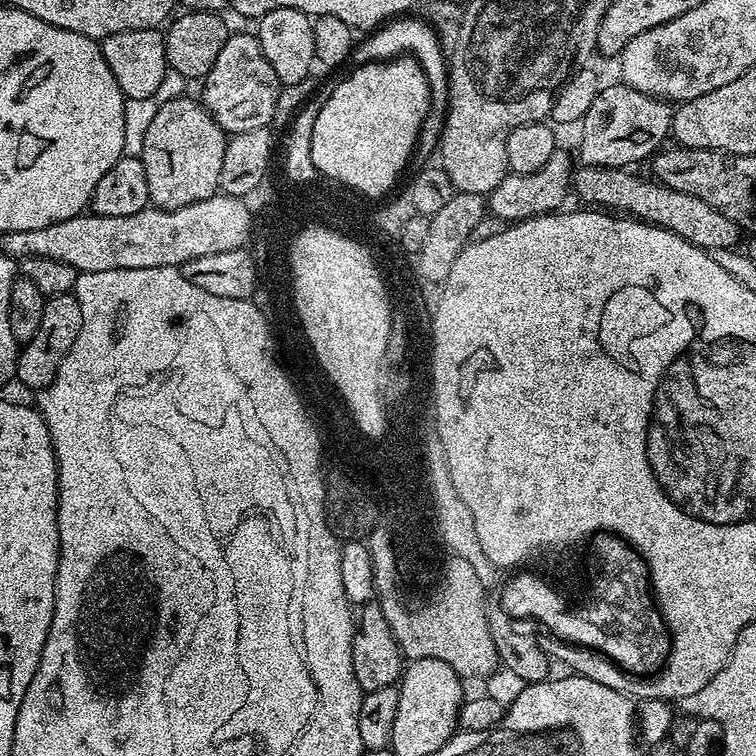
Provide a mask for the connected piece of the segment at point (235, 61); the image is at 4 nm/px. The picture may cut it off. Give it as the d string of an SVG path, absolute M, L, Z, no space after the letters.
M251 31L229 35L226 46L214 62L214 66L203 77L204 109L218 122L225 134L264 130L272 124L274 110L278 106L278 94L282 87L280 79L274 74L274 66L266 62L262 54L260 39Z

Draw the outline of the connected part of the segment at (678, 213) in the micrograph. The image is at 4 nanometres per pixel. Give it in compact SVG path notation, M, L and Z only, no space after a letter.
M583 165L573 173L573 189L584 201L590 203L587 205L629 214L643 223L658 225L705 251L736 248L739 245L742 230L732 219L726 218L700 198L682 194L656 180L638 178L631 172L623 168Z

